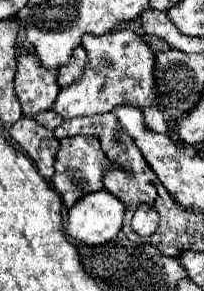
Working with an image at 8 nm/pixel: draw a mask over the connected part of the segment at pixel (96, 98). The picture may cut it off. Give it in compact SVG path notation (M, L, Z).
M114 30L102 36L84 34L80 46L88 54L88 64L84 64L78 82L60 88L52 110L58 112L64 120L70 120L76 116L106 114L116 106L124 106L124 102L128 102L130 106L140 106L144 114L144 126L156 132L166 132L166 116L156 106L154 52L148 44L138 34L132 34L132 30Z

